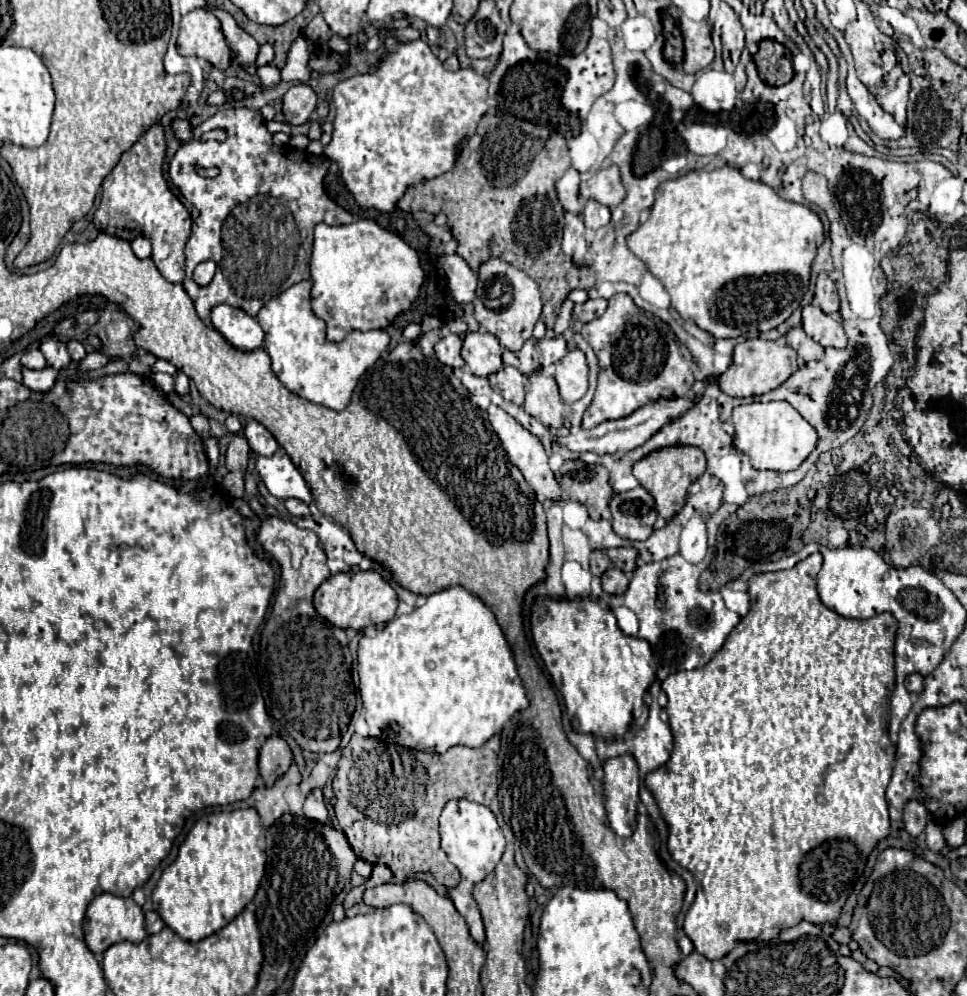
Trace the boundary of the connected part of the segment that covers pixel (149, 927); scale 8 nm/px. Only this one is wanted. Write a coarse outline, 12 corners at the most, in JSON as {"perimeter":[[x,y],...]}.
{"perimeter":[[146,911],[148,935],[160,933],[164,921],[156,911]]}

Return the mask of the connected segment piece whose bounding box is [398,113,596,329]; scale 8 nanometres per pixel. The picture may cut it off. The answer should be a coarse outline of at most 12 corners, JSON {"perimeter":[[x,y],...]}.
{"perimeter":[[486,113],[454,167],[404,193],[446,213],[476,271],[498,255],[554,327],[596,283],[562,253],[564,135]]}

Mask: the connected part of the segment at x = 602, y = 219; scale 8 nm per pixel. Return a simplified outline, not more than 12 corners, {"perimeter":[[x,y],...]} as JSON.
{"perimeter":[[588,201],[582,217],[590,229],[610,223],[610,209]]}

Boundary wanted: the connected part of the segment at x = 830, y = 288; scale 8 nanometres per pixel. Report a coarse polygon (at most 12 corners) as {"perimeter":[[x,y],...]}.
{"perimeter":[[818,275],[814,303],[828,315],[840,309],[836,283]]}

